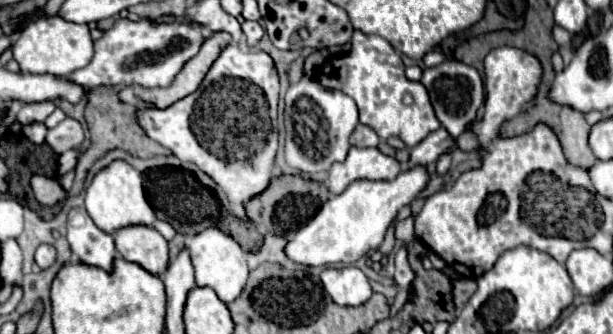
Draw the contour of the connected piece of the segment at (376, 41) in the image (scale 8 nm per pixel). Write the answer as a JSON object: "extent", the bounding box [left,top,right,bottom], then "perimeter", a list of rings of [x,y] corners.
{"extent":[316,32,440,148],"perimeter":[[[354,32],[352,50],[344,56],[332,56],[316,74],[326,86],[340,90],[356,100],[360,110],[360,122],[374,128],[382,140],[398,136],[406,148],[414,148],[424,136],[440,128],[428,92],[420,82],[412,82],[404,76],[404,62],[400,54],[380,36],[368,36]]]}

